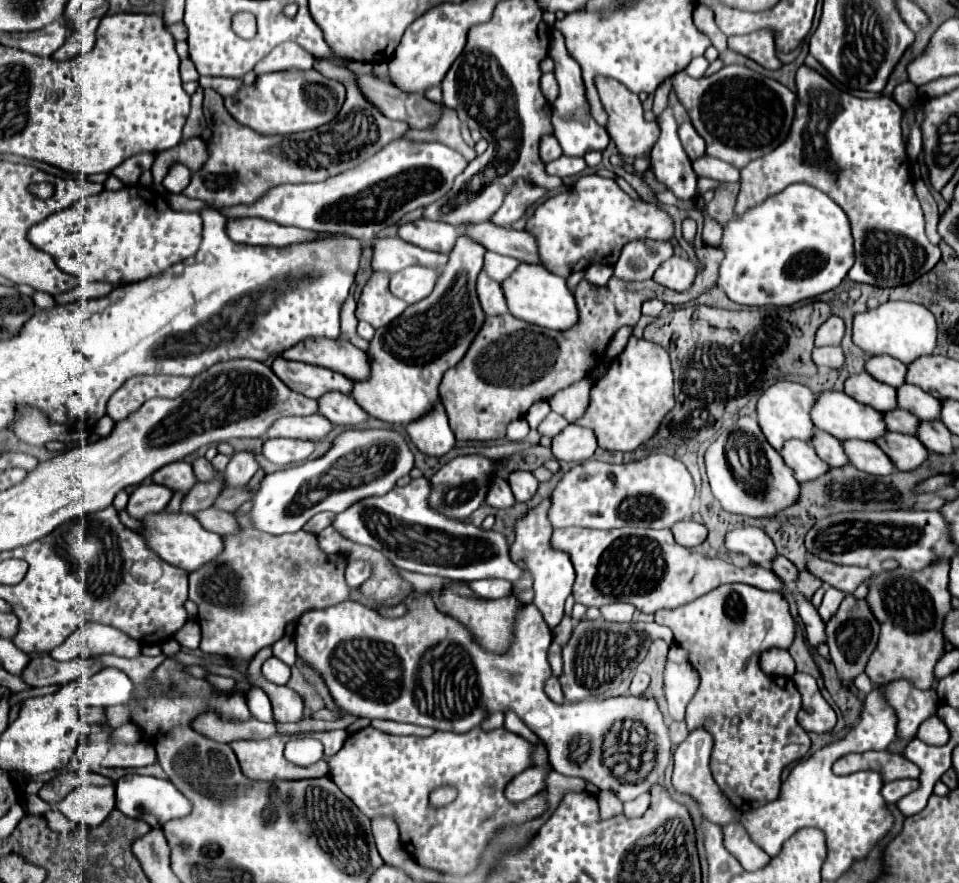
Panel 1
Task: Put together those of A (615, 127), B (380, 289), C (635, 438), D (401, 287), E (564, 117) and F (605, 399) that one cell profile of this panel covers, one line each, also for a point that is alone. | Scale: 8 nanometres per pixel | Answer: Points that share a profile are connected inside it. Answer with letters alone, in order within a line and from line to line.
A
B
C F
D
E

